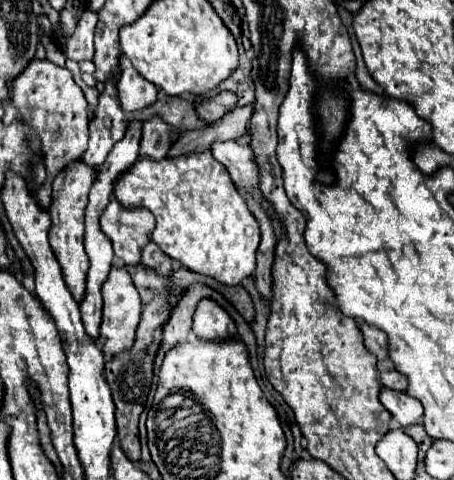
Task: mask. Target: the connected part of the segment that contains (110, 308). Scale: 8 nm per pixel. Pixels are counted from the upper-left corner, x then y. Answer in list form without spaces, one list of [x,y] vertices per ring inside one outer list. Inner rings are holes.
[[[113,267],[105,285],[103,285],[103,321],[101,321],[101,333],[99,333],[99,345],[103,353],[107,355],[117,355],[133,347],[135,341],[135,331],[141,315],[141,299],[139,293],[129,277],[125,273],[125,267]]]

